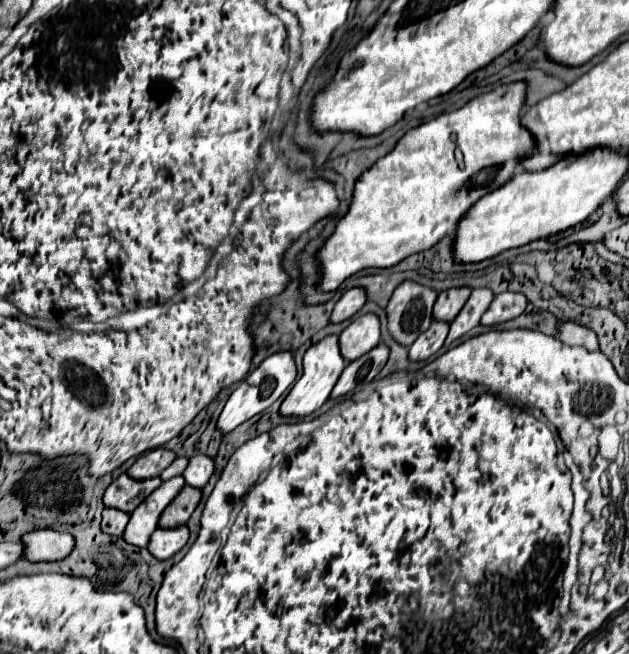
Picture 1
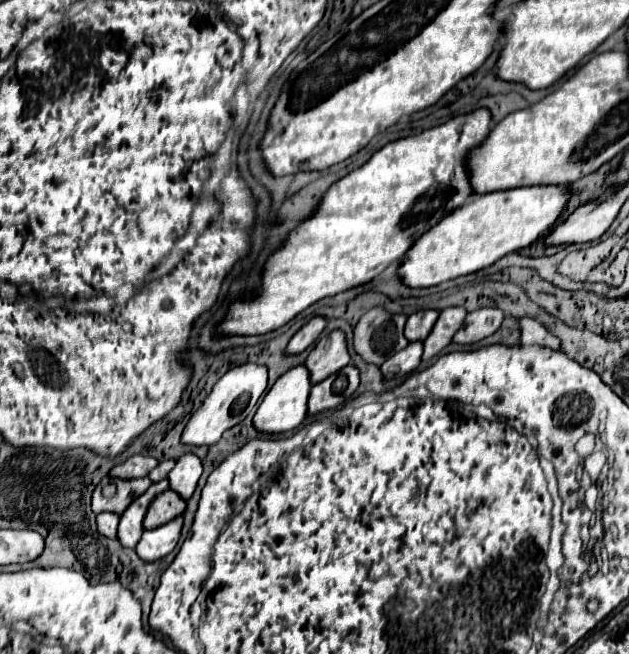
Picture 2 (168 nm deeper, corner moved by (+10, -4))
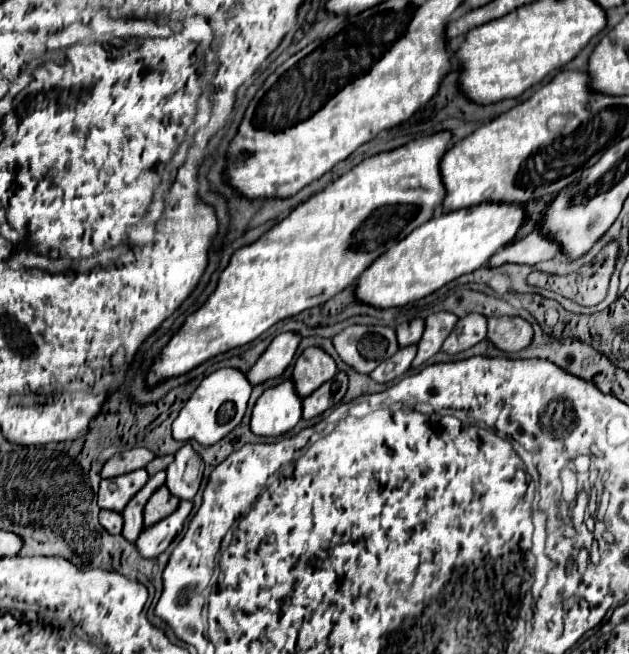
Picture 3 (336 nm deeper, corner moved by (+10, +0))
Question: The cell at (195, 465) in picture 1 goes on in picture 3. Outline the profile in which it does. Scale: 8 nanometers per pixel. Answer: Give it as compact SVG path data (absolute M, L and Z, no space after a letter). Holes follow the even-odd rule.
M187 443L175 453L173 463L167 467L165 485L169 487L169 491L175 497L191 501L199 489L199 483L203 477L203 467L205 467L203 459Z

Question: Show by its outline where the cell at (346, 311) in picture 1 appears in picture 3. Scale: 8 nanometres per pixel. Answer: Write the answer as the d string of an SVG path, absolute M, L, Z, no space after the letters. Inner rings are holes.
M293 331L277 335L271 341L271 345L267 347L267 351L253 365L253 369L247 373L249 381L253 385L257 385L257 383L263 383L263 381L267 381L271 377L281 375L287 369L287 365L291 363L301 339L303 337L299 333L293 333Z

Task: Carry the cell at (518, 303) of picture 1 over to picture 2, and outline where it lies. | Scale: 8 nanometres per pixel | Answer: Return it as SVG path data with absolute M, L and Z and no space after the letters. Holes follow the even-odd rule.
M483 307L483 309L477 309L473 313L467 313L465 323L455 333L453 341L461 343L461 345L477 343L477 341L493 335L499 329L501 321L503 321L501 309L493 309L493 307Z

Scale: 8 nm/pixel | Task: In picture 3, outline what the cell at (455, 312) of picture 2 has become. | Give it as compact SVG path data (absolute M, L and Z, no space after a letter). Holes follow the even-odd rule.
M437 311L425 319L425 333L417 345L419 351L413 361L413 367L423 365L429 357L433 357L441 349L443 341L449 337L449 333L457 325L457 321L459 321L459 317L449 311Z

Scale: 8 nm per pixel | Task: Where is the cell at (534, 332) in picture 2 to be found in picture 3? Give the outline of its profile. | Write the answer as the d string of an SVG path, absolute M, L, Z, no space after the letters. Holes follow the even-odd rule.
M489 317L487 339L505 353L517 353L531 343L533 327L523 317Z

